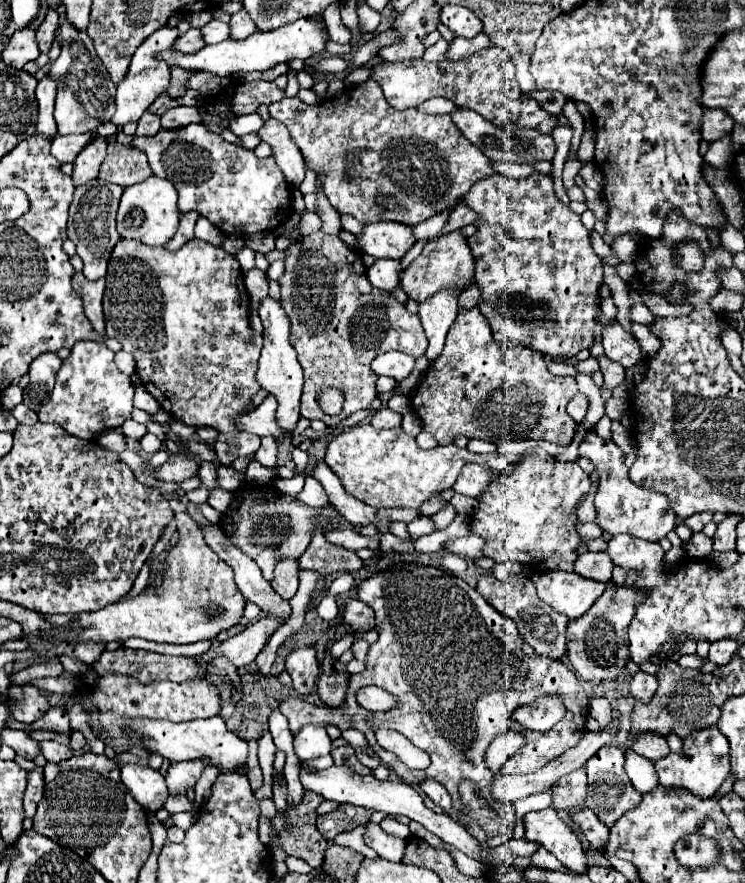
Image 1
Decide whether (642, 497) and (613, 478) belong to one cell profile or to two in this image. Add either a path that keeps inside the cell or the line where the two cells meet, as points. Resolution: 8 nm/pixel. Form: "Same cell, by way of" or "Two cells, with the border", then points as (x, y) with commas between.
Same cell, by way of (624, 492)

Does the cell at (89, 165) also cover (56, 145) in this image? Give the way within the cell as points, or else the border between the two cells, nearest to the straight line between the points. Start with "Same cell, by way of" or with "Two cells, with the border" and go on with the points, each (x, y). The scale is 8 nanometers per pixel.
Two cells, with the border (73, 163), (75, 161), (75, 158), (78, 156), (78, 153), (83, 151), (84, 145), (87, 145), (88, 141), (92, 140), (93, 132)

